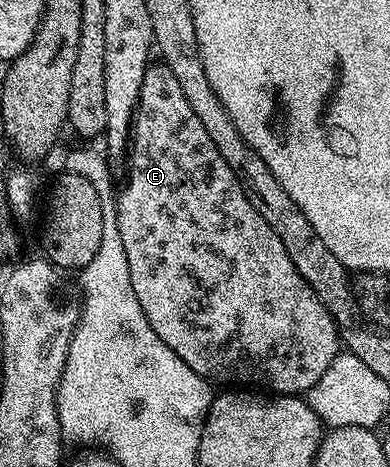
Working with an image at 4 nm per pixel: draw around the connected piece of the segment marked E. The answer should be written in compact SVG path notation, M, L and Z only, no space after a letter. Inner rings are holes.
M162 63L148 64L145 79L141 79L141 95L135 108L135 121L131 124L131 143L129 146L129 162L127 182L121 185L115 199L117 215L117 231L121 231L121 247L125 247L125 259L129 259L129 279L133 283L133 295L137 295L137 303L141 303L141 311L145 311L145 319L149 319L149 327L157 331L161 343L165 343L178 357L185 359L197 375L218 381L244 381L247 387L262 387L275 395L303 395L323 378L325 371L333 363L341 351L341 333L337 328L330 311L321 303L321 299L301 279L297 267L293 267L293 259L289 259L289 251L285 251L285 243L277 239L277 231L261 219L257 207L248 199L243 185L235 172L221 159L221 151L217 151L213 139L209 139L209 131L201 127L201 119L197 119L193 107L189 107L189 99L185 99L185 91L181 91L181 83Z

